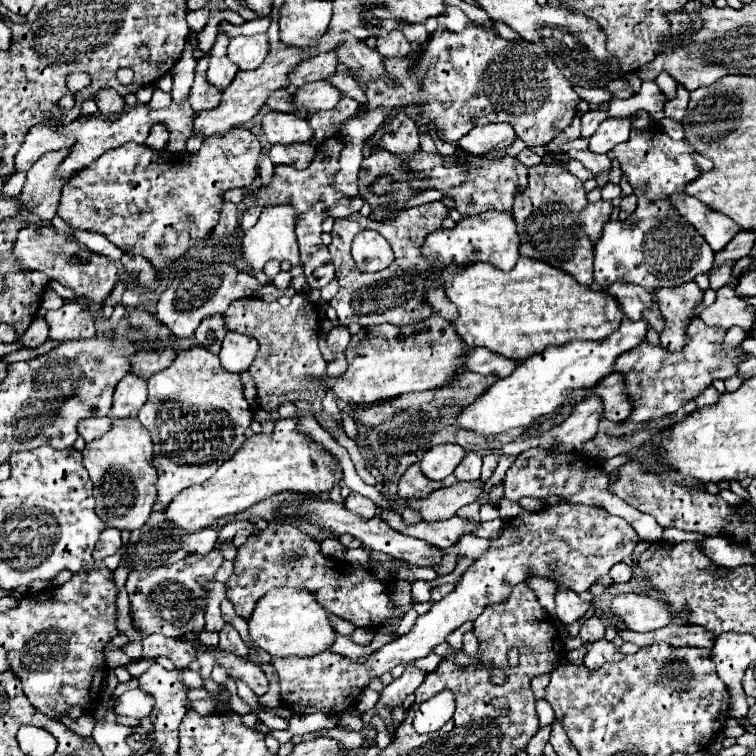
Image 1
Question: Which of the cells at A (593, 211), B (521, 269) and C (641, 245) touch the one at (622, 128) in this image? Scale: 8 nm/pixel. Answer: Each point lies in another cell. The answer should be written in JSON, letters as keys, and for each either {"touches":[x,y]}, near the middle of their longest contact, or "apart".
{"A":"apart","B":"apart","C":{"touches":[624,141]}}

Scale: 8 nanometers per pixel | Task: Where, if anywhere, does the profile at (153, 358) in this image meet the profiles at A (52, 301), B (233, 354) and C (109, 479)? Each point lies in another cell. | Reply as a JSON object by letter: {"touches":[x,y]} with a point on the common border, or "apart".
{"A":"apart","B":"apart","C":"apart"}

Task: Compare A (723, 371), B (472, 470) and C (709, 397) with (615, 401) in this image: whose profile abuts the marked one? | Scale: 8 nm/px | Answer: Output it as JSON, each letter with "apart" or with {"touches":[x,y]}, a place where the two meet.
{"A":{"touches":[630,408]},"B":"apart","C":"apart"}

